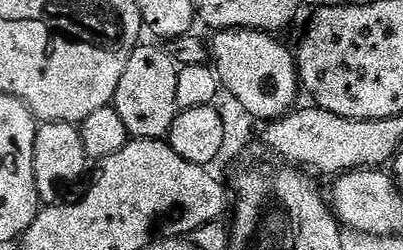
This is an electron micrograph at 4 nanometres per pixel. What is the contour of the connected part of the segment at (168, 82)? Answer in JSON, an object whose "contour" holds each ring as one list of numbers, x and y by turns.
{"contour":[[134,45,111,105,119,112,123,124,127,124,130,139,165,140,168,139,171,124,175,124,179,113,175,100,179,67,176,60,169,55,168,49,161,47,160,50,157,46,141,45]]}

